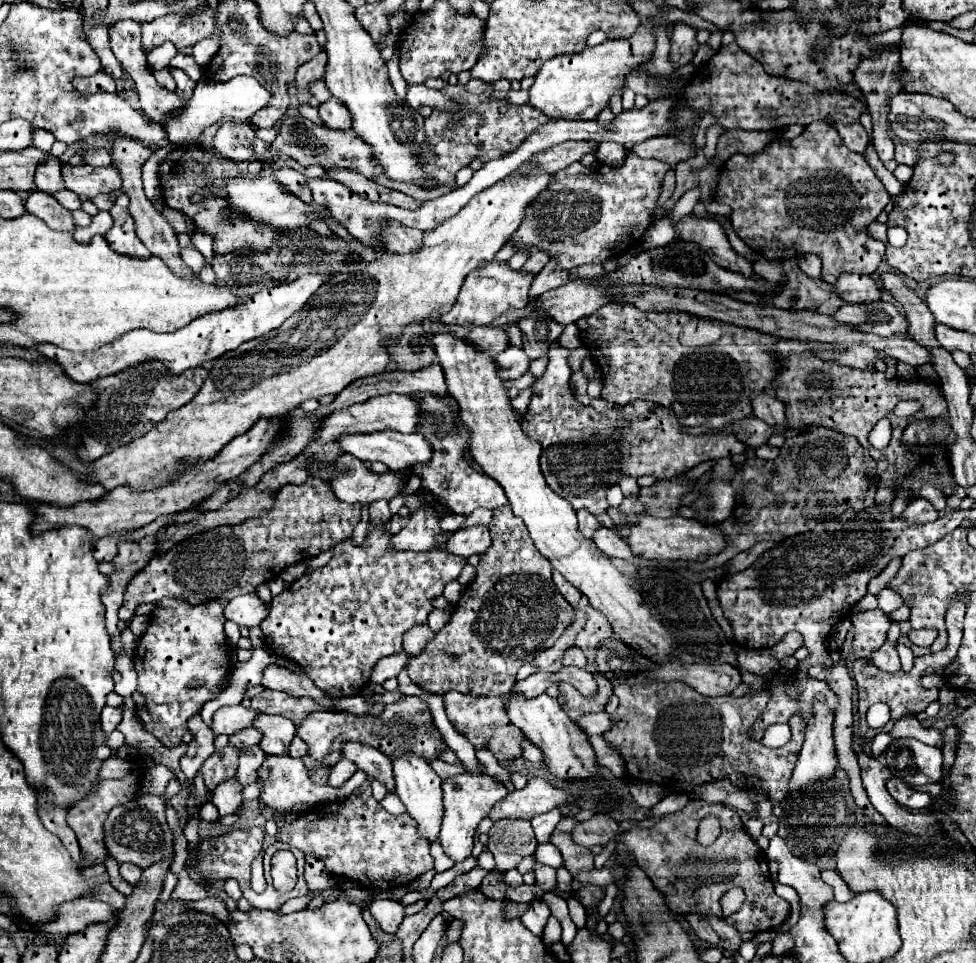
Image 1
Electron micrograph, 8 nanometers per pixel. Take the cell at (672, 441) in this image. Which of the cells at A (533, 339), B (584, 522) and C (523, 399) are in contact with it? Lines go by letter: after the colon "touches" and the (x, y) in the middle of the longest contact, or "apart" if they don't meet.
A: touches (550, 344)
B: touches (592, 513)
C: touches (529, 401)

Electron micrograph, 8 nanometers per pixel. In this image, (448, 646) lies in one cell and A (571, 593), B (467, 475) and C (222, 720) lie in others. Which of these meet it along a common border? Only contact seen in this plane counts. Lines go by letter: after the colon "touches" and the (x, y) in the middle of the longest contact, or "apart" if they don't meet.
A: touches (559, 591)
B: touches (500, 506)
C: apart

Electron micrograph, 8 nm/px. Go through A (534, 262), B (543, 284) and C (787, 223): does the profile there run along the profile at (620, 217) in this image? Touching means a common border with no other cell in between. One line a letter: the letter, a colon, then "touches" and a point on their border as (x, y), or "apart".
A: touches (542, 251)
B: touches (558, 265)
C: apart

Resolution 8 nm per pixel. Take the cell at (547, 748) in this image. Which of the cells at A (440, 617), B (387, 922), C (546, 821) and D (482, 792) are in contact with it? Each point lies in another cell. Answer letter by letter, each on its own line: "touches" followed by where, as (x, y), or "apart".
A: apart
B: apart
C: apart
D: apart

